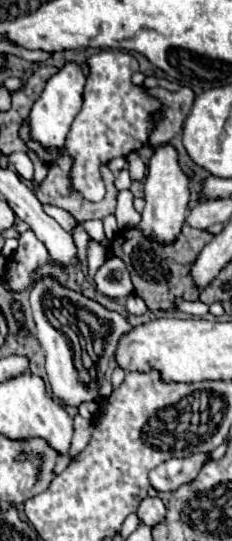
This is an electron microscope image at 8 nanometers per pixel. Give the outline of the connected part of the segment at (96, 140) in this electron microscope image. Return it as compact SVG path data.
M102 51L92 55L88 65L90 75L84 87L84 105L72 123L64 153L74 157L74 189L80 191L88 201L100 201L104 199L100 165L114 157L126 157L130 151L138 151L148 143L154 127L152 113L160 109L160 103L148 97L142 87L132 85L130 77L134 71L138 71L138 61L130 53Z

